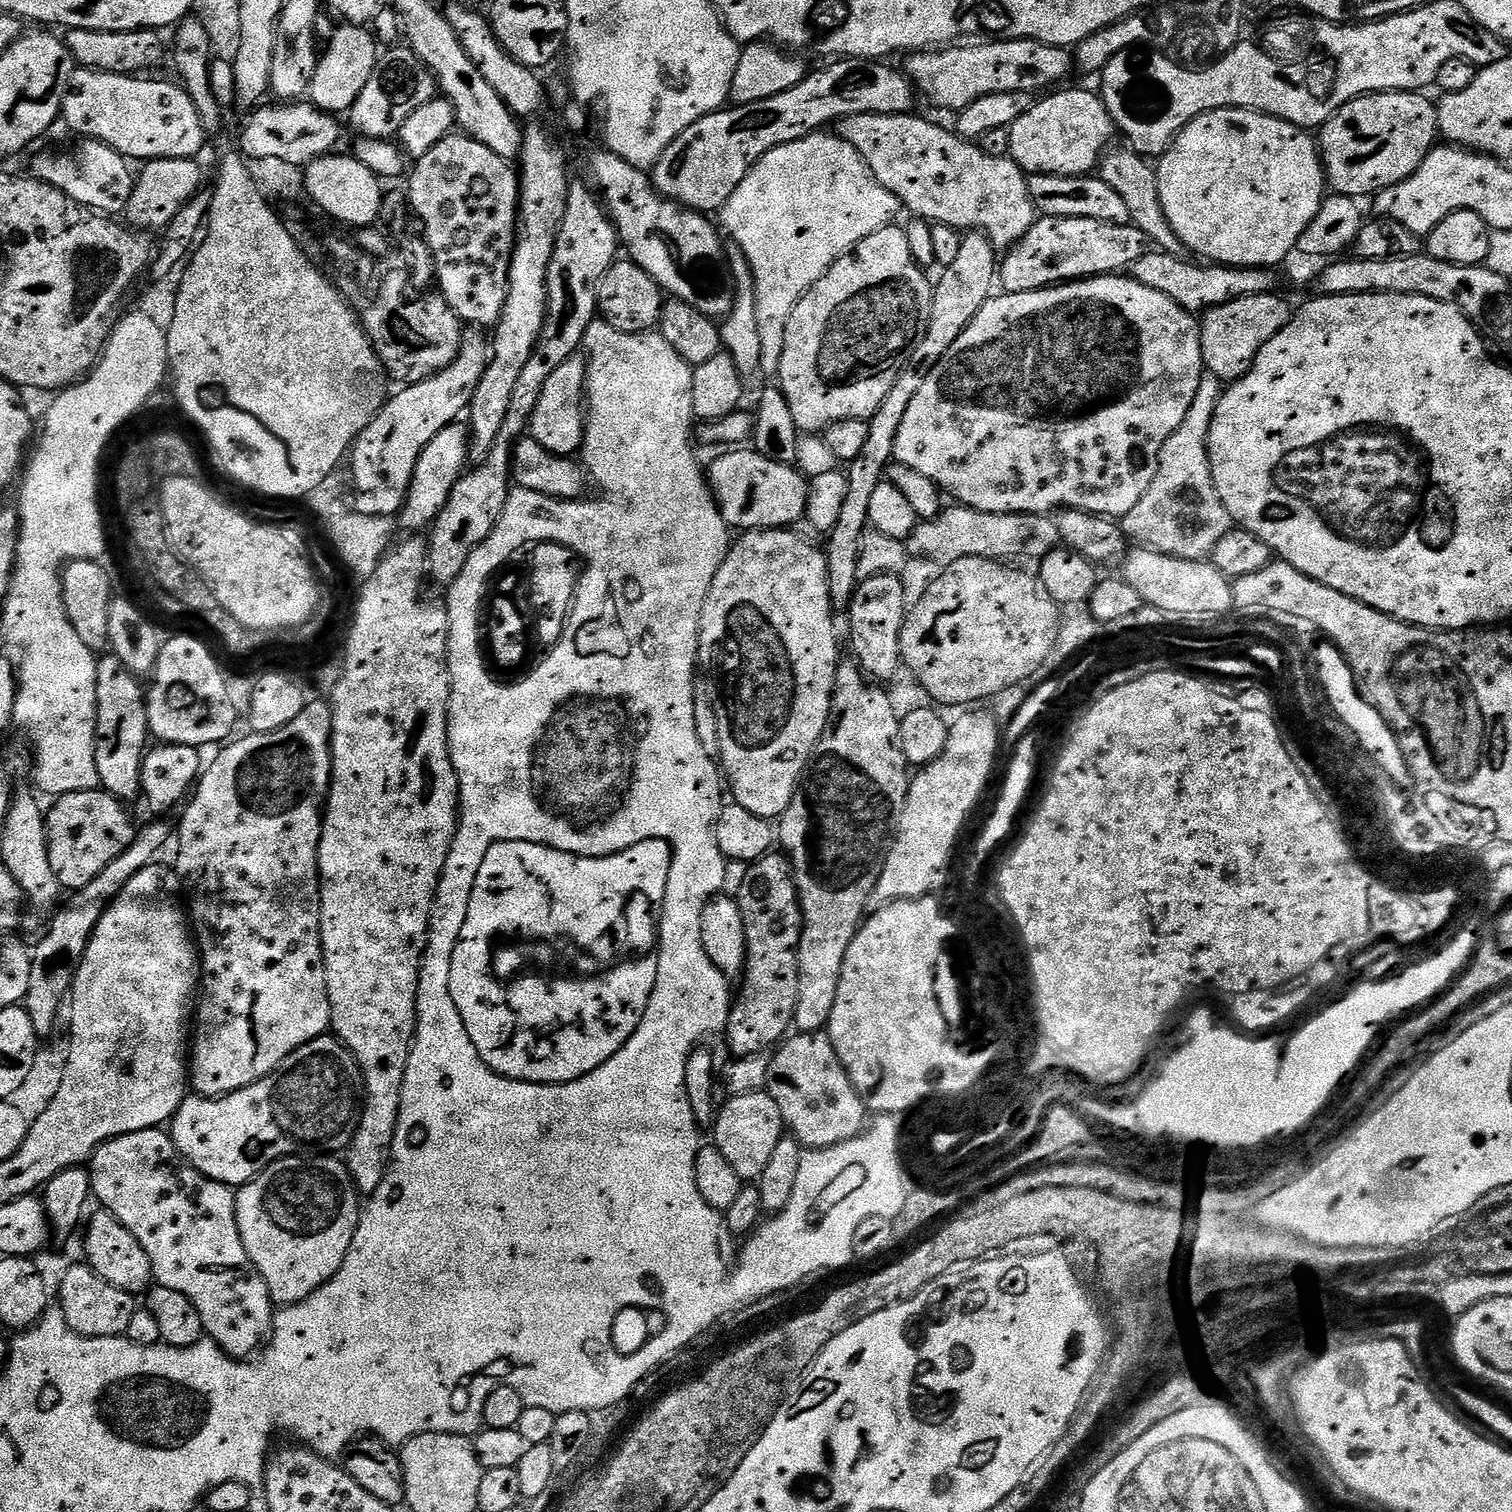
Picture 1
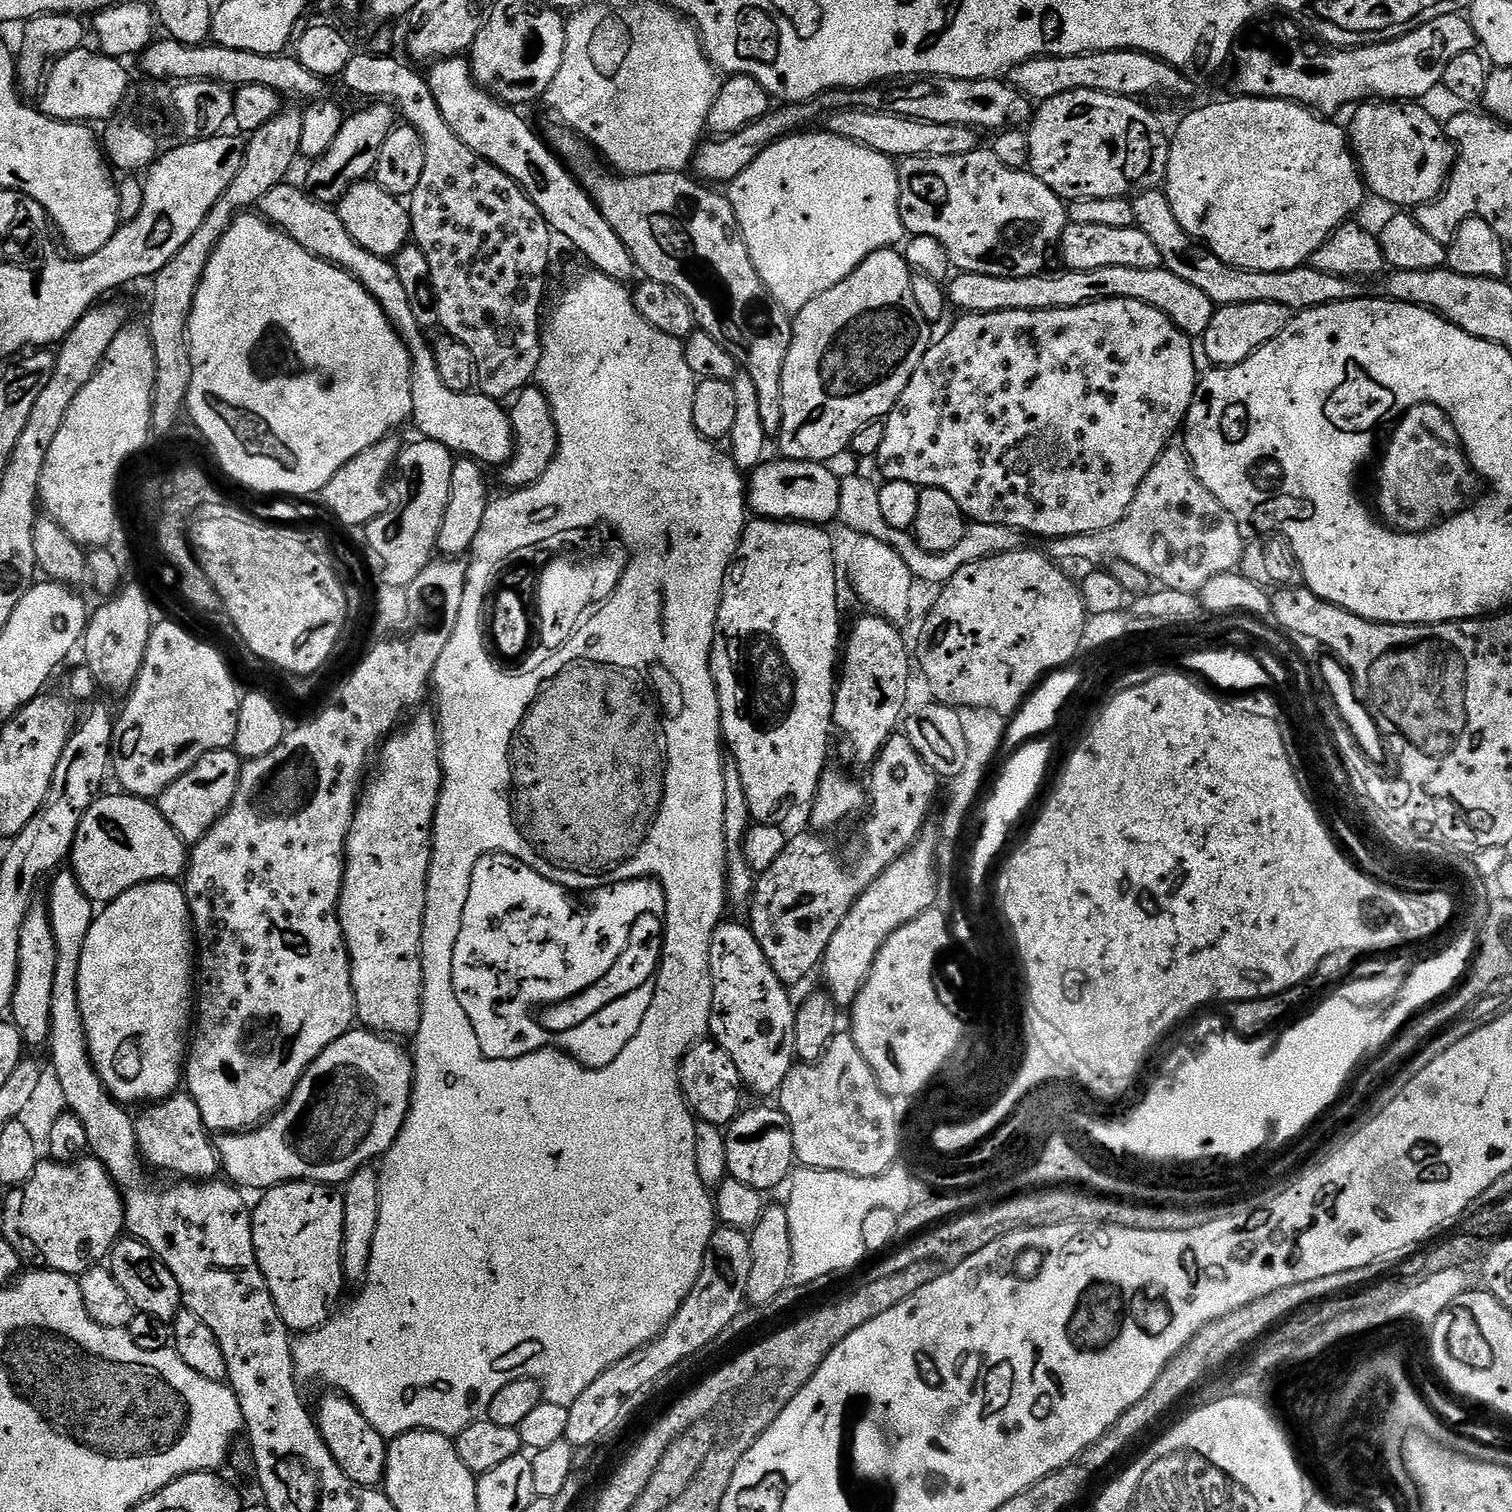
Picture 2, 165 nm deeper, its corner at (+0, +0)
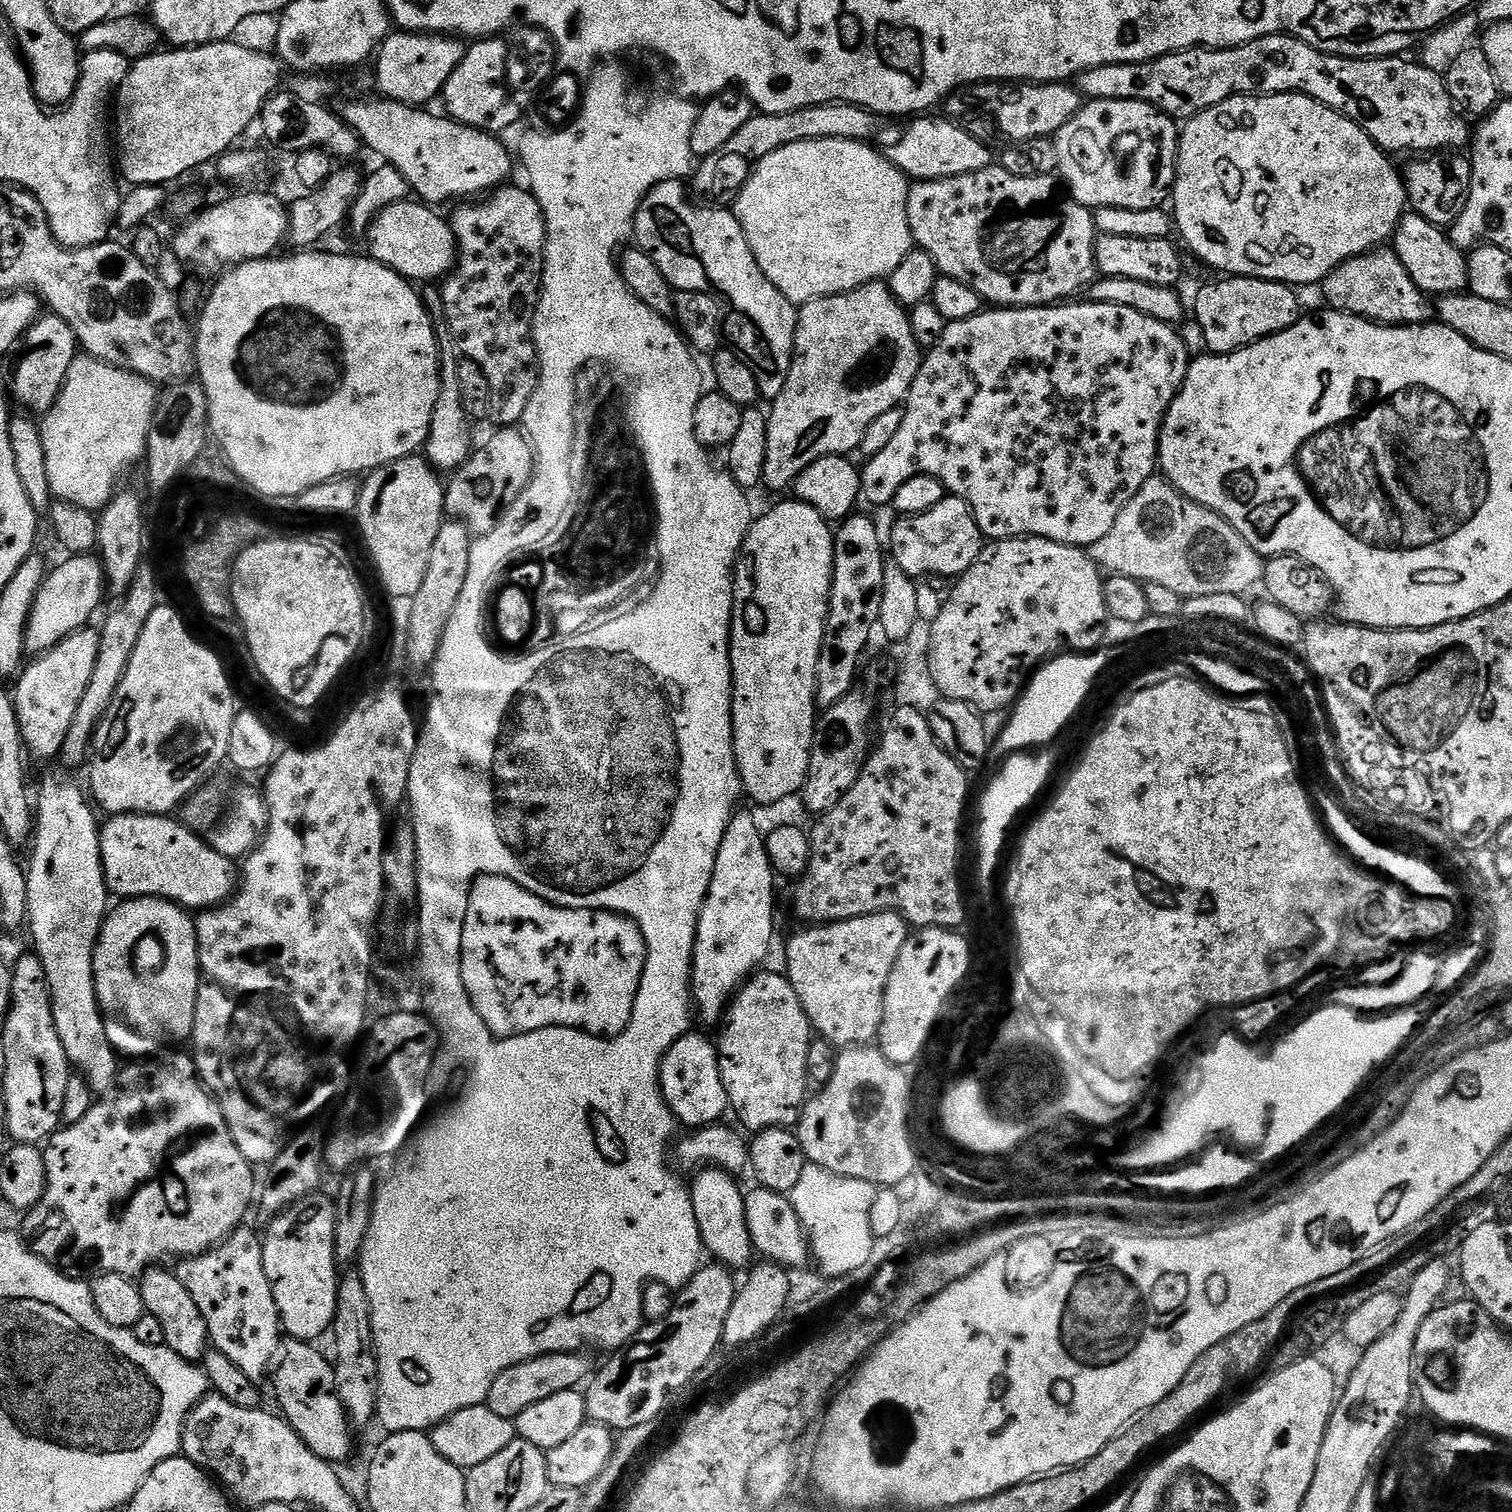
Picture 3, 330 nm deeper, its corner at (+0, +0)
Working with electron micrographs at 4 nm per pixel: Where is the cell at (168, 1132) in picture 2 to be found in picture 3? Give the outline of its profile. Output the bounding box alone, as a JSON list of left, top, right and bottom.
[22,1051,258,1278]

